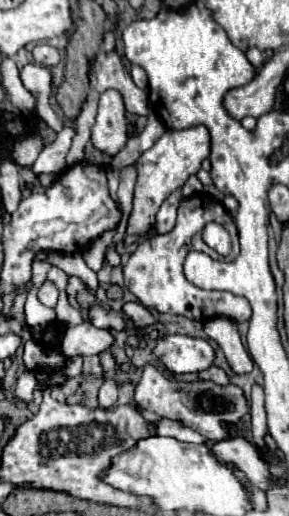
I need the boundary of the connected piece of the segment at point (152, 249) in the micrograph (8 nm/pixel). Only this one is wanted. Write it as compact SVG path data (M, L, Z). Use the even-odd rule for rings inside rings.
M194 193L188 199L180 199L178 205L178 221L176 227L170 233L150 233L144 243L138 245L138 249L130 255L128 263L124 265L124 283L126 287L138 297L138 301L144 307L154 307L160 313L168 315L184 315L194 321L208 321L214 317L226 317L232 319L234 323L244 323L250 319L252 309L248 299L236 297L228 291L204 291L192 285L184 277L184 259L190 251L202 251L208 253L214 259L224 259L230 261L238 255L238 233L232 215L222 207L220 201L210 197L208 193ZM206 223L220 223L228 229L232 237L232 253L228 257L220 257L216 251L212 251L204 241L202 241L202 229Z

